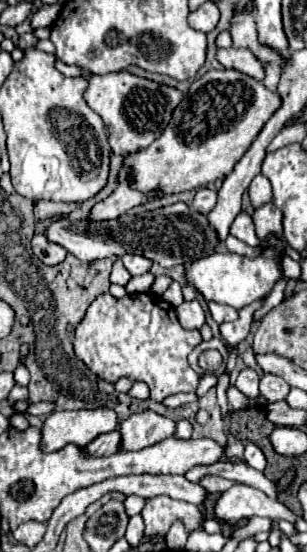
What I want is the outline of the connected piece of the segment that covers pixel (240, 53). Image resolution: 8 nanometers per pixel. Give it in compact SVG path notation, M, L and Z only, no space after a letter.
M230 47L230 49L218 49L216 59L222 63L222 67L226 69L236 69L240 73L246 73L254 79L262 79L264 77L264 63L258 61L258 57L254 57L254 53L250 53L250 49L238 49L238 47Z

